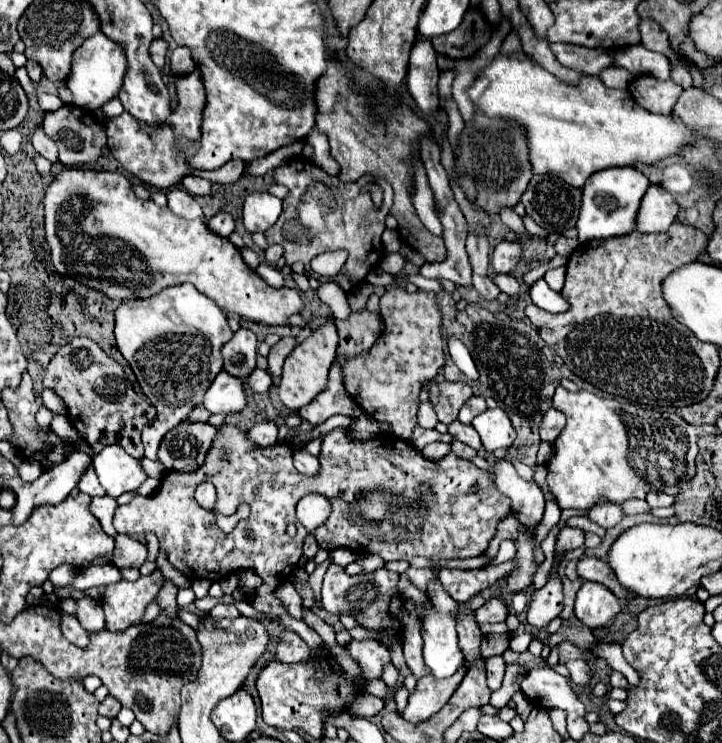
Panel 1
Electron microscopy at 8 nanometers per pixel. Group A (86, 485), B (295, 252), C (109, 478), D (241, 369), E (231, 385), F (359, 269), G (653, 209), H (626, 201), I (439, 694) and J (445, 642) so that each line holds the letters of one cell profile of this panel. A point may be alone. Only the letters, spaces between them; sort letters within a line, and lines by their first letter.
A
B F
C
D
E
G
H
I
J

